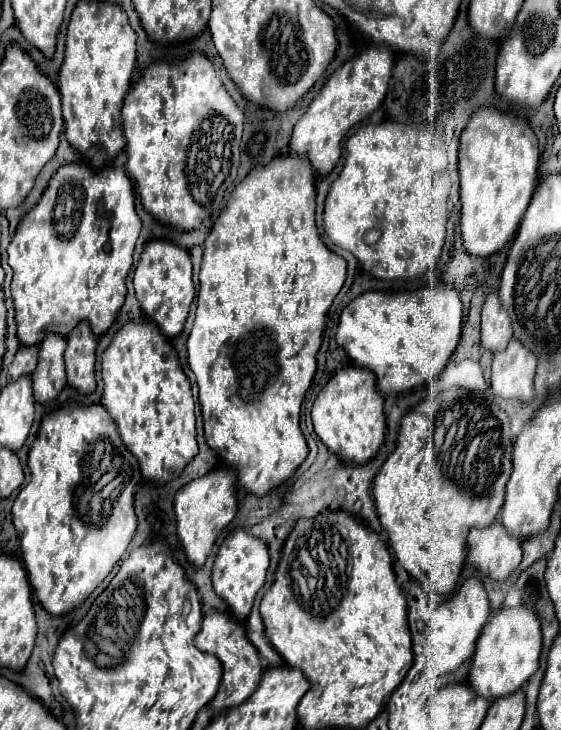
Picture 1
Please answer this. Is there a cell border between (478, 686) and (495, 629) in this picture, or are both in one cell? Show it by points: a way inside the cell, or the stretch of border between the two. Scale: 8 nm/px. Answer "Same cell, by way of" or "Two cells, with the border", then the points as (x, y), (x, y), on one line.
Same cell, by way of (491, 646)

